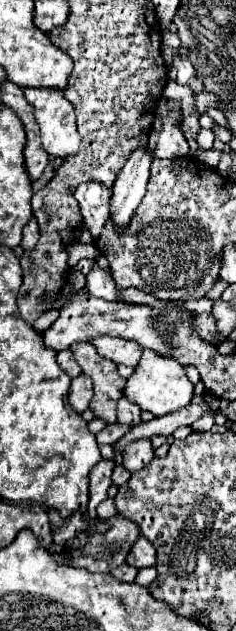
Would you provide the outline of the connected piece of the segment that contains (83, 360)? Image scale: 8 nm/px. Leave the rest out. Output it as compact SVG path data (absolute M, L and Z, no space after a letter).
M74 343L70 349L82 371L94 381L94 397L90 401L90 409L106 423L116 423L116 403L122 397L126 379L122 379L116 371L116 365L102 359L94 347L86 343Z

